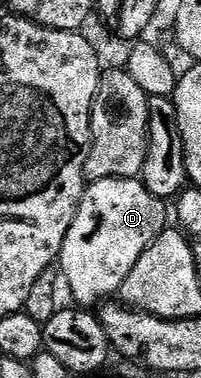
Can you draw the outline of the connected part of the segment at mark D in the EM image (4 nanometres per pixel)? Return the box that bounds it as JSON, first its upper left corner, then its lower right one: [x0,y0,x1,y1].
[58,177,169,307]

